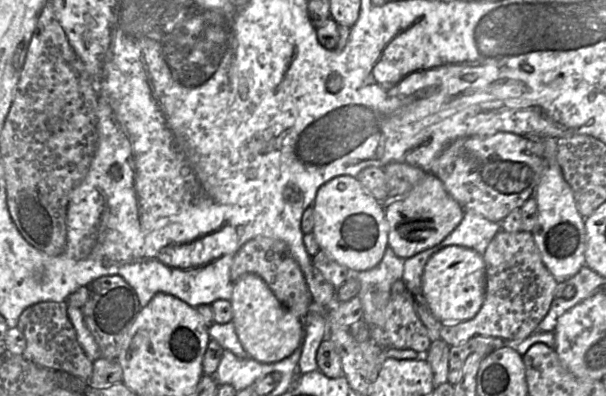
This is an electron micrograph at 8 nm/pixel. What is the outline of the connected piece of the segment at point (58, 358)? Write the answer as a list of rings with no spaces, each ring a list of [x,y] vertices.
[[[46,301],[36,303],[23,310],[16,326],[26,339],[26,348],[22,355],[42,367],[89,380],[93,362],[87,357],[77,340],[76,331],[68,318],[67,308],[66,301]]]

